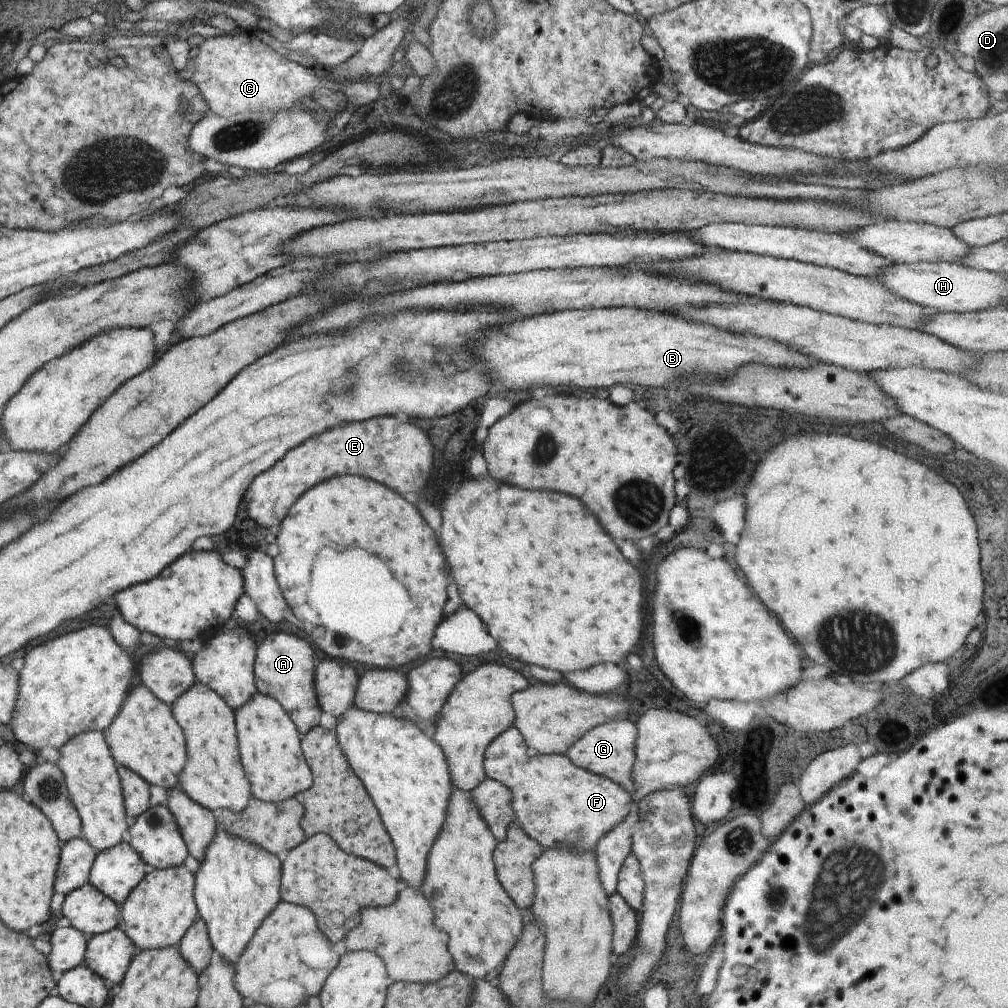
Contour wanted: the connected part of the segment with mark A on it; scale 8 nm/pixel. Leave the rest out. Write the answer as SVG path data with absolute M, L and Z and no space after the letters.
M284 631L266 636L258 646L254 660L254 680L258 693L275 698L290 716L301 736L320 722L322 708L315 692L315 666L317 660L308 642Z

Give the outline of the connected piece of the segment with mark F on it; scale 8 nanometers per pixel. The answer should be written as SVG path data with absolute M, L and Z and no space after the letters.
M514 725L486 748L484 770L486 778L501 782L512 792L516 822L544 849L594 850L598 840L626 818L633 802L620 784L572 764L565 754L530 752Z

